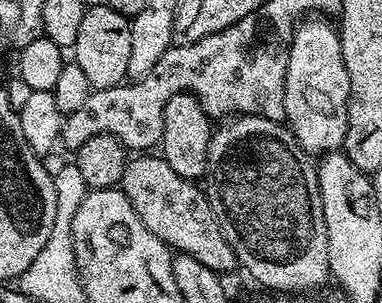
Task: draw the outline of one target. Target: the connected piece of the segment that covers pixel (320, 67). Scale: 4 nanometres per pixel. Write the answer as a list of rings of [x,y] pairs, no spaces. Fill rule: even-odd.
[[[311,17],[296,26],[295,35],[291,39],[291,48],[289,49],[289,61],[285,69],[283,117],[286,126],[291,128],[293,137],[301,145],[301,149],[311,157],[318,156],[320,153],[340,150],[347,132],[349,73],[345,69],[345,57],[341,53],[338,30],[332,24],[330,27],[327,23],[330,22],[326,18]]]

